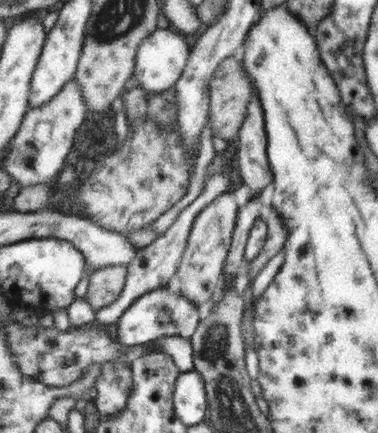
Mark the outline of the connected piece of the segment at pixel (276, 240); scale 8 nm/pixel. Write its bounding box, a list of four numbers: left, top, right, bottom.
[249,208,286,281]

